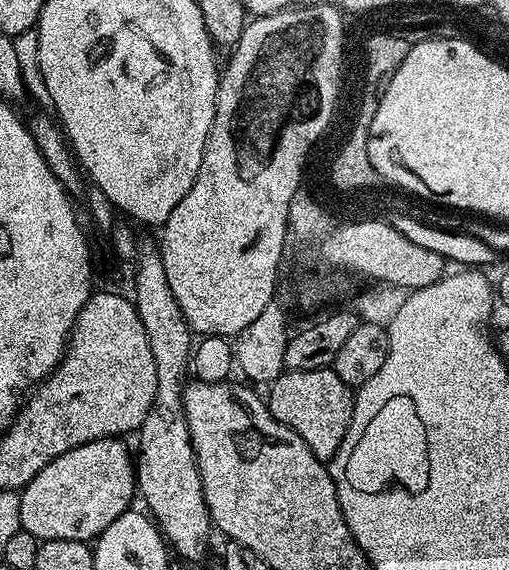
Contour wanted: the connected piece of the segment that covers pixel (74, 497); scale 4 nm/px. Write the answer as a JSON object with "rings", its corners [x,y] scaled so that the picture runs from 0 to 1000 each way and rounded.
{"rings":[[[234,767],[194,768],[183,775],[161,779],[153,786],[138,786],[138,793],[122,793],[122,800],[114,800],[106,807],[98,807],[98,814],[90,814],[90,821],[83,821],[83,828],[75,828],[75,835],[67,835],[67,842],[59,842],[49,849],[45,860],[37,861],[41,877],[41,930],[59,933],[79,951],[96,951],[98,947],[145,947],[147,951],[179,953],[194,944],[196,935],[208,926],[216,926],[216,919],[224,919],[224,912],[232,912],[232,905],[240,905],[261,886],[259,867],[269,865],[267,858],[267,821],[263,816],[261,791],[251,791],[250,774],[238,772]]]}

